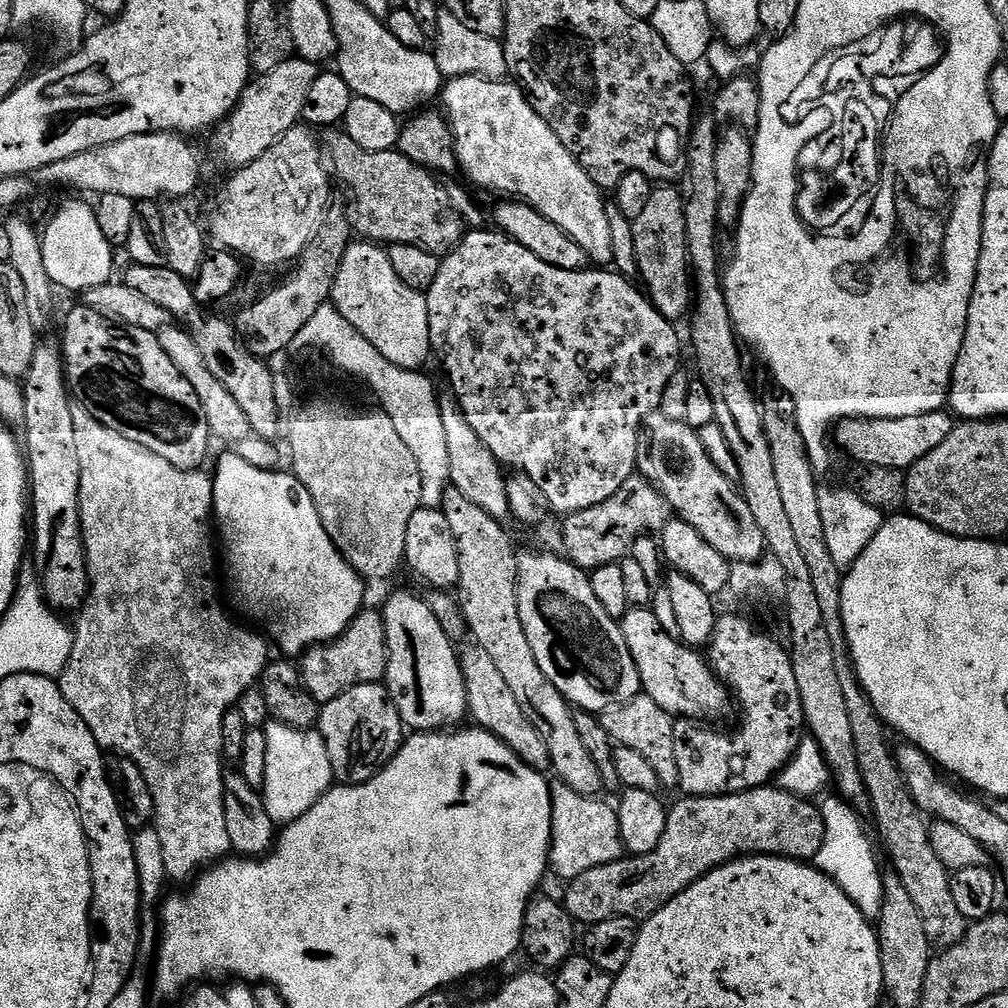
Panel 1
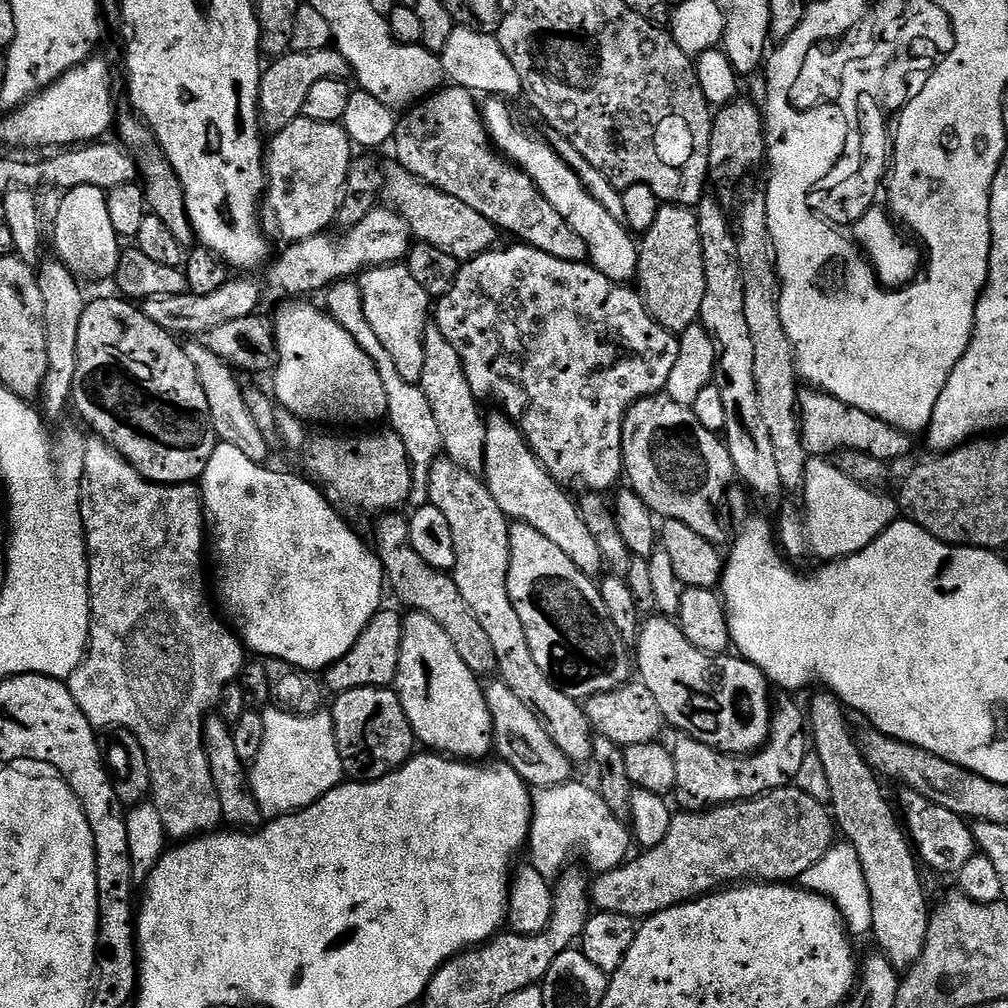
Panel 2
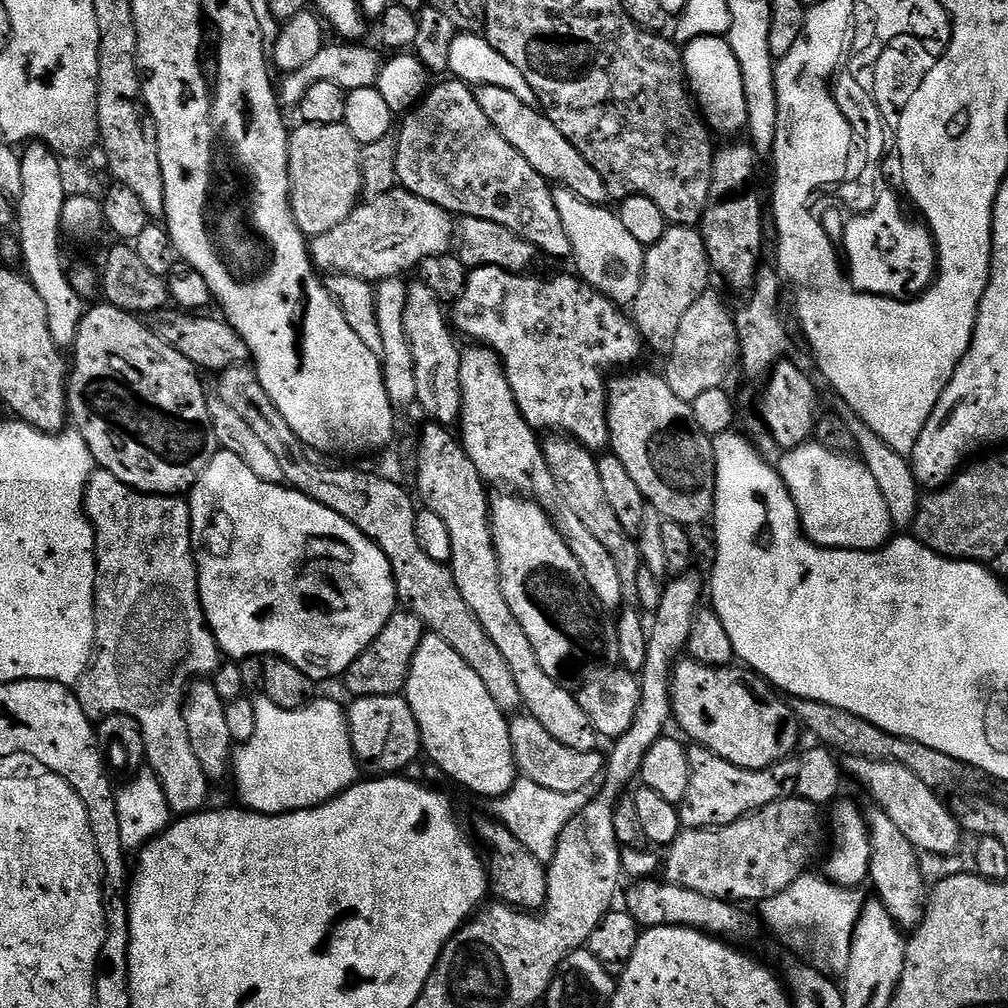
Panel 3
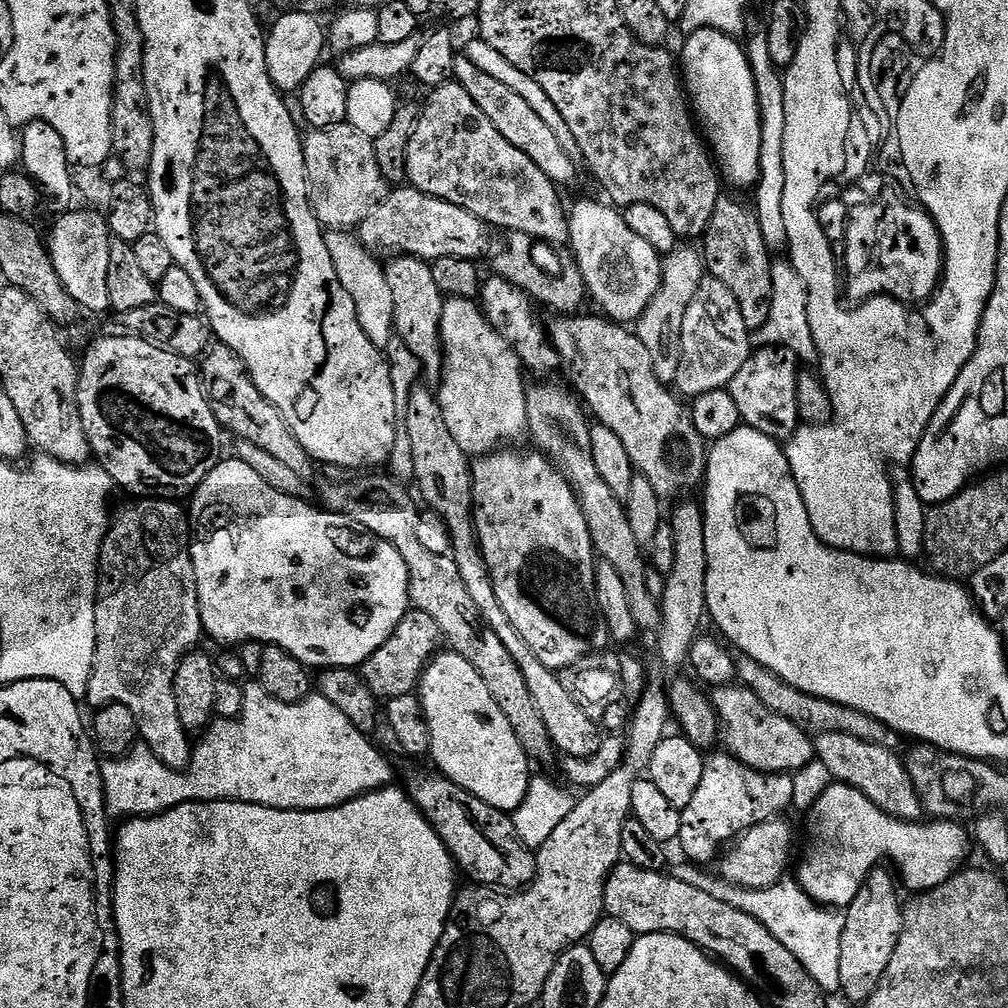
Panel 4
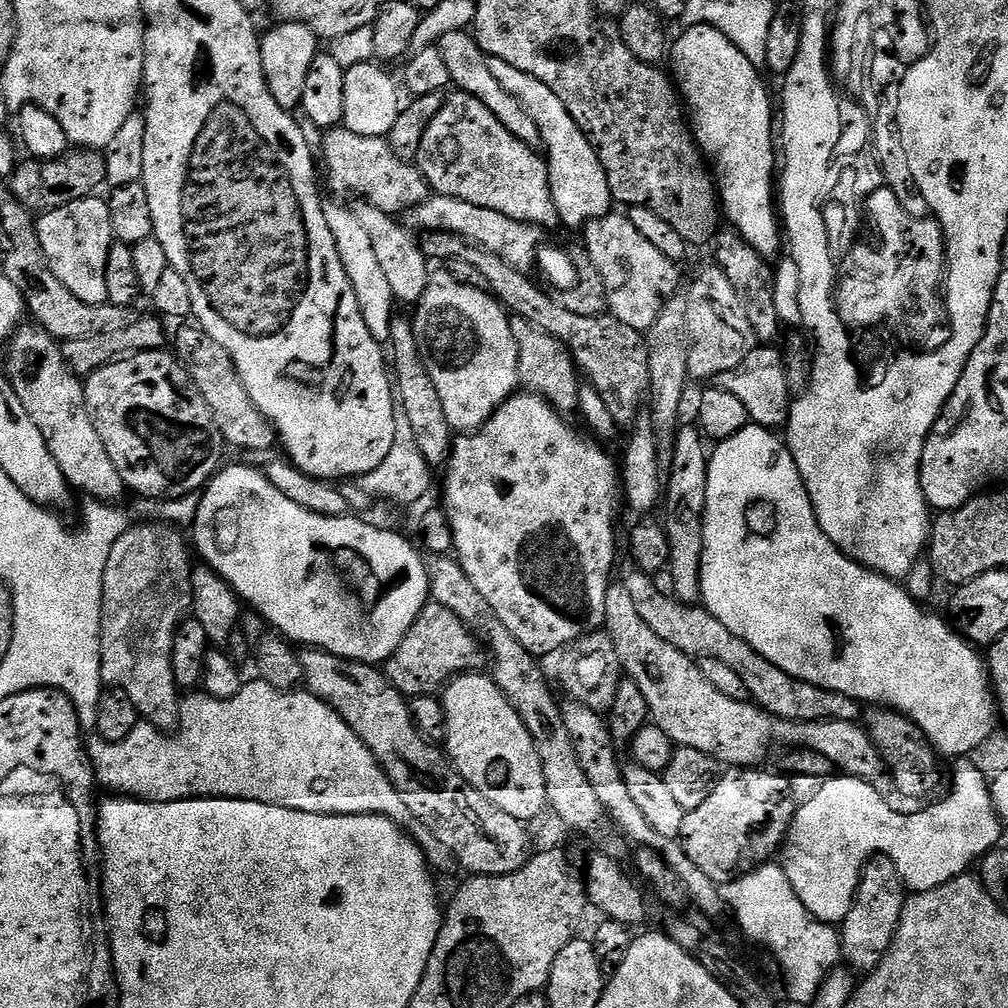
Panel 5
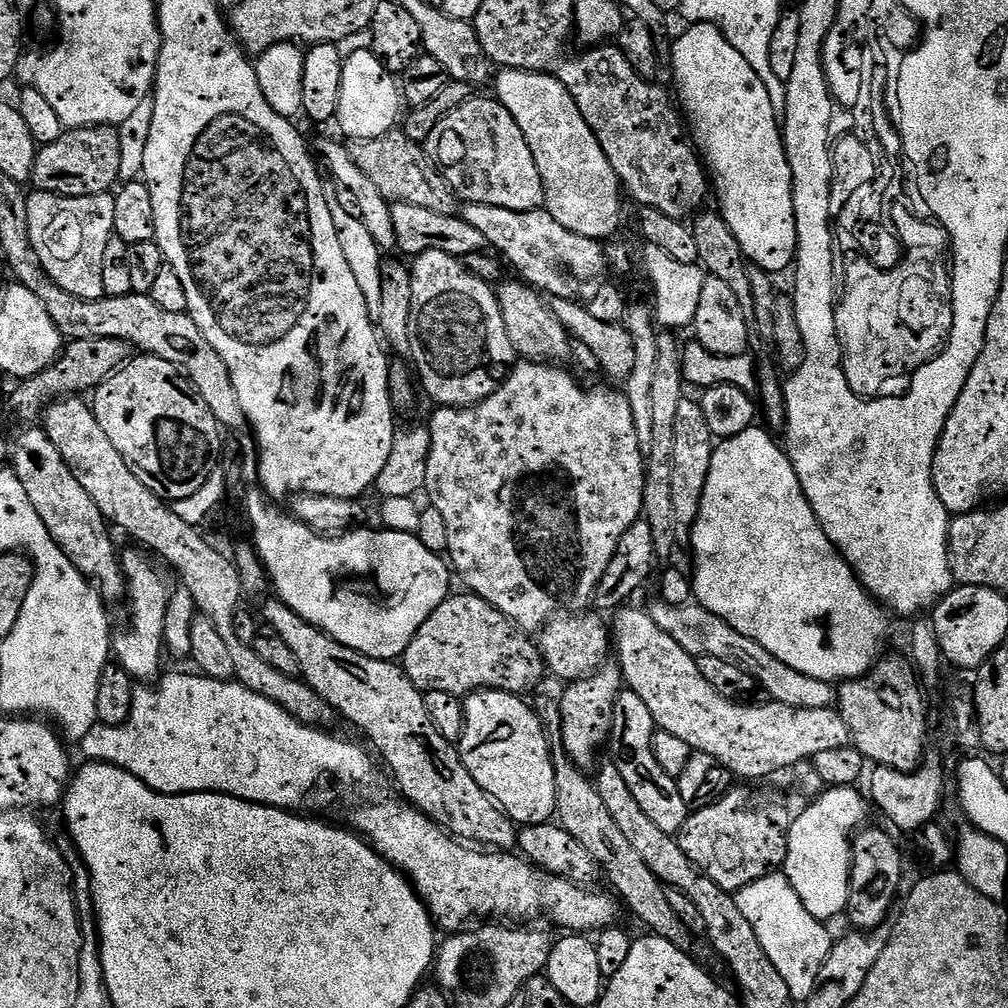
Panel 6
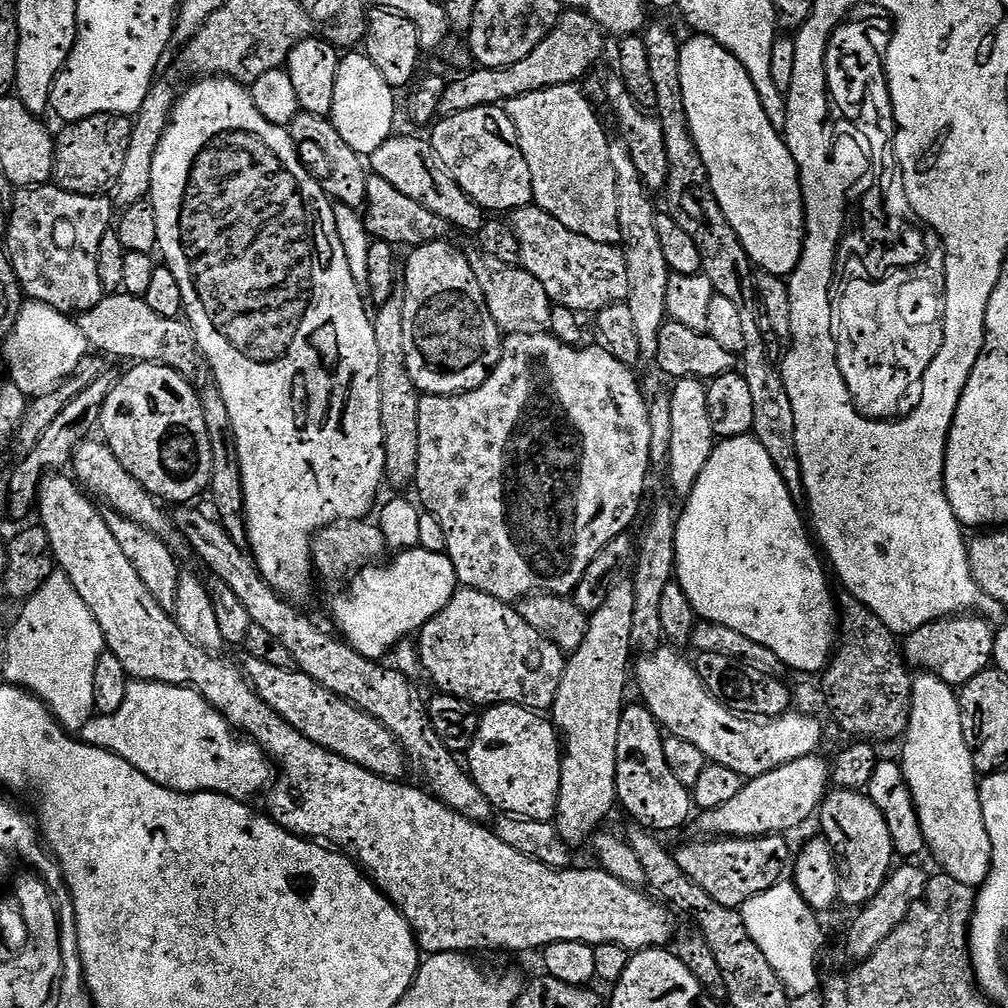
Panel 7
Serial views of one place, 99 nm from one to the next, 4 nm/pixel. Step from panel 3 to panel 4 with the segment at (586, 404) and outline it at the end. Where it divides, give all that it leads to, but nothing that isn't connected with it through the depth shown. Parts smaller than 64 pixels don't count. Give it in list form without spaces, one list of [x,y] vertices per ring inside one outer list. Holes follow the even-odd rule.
[[[492,274],[480,285],[478,303],[484,309],[484,315],[498,330],[498,334],[505,336],[514,345],[517,354],[520,355],[521,365],[529,373],[552,372],[556,367],[561,367],[561,358],[548,339],[545,321],[540,321],[540,316],[536,313],[537,305],[526,293],[514,288],[500,276]]]

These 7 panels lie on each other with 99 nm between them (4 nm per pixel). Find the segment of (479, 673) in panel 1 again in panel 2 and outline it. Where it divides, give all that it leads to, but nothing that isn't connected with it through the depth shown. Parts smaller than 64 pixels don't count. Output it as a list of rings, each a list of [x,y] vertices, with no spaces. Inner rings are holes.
[[[489,679],[484,688],[484,697],[492,719],[492,742],[495,755],[500,755],[497,757],[503,763],[509,764],[529,789],[562,786],[573,779],[572,760],[566,758],[566,754],[562,754],[558,746],[554,746],[550,734],[542,730],[542,722],[534,718],[534,710],[530,710],[530,706],[522,706],[514,690],[510,690],[510,686],[506,686],[504,680]]]

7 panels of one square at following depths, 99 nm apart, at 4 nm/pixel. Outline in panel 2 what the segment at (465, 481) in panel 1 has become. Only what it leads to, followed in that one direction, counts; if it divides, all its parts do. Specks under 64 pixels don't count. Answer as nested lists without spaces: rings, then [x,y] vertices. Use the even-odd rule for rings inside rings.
[[[435,326],[424,329],[425,361],[418,387],[426,394],[430,410],[434,412],[434,422],[438,422],[440,447],[449,460],[458,462],[462,470],[475,474],[484,471],[486,454],[486,416],[480,413],[481,405],[470,390],[470,382],[464,373],[457,351],[446,342],[446,338]]]

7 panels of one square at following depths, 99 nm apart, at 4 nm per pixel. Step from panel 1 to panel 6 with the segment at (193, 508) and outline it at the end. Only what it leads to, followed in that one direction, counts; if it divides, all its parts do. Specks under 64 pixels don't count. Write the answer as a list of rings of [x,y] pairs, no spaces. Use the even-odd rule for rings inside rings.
[[[132,546],[128,553],[120,556],[120,566],[124,571],[126,581],[126,603],[128,602],[128,620],[132,623],[132,633],[129,636],[117,635],[111,646],[115,663],[126,669],[133,678],[140,682],[147,681],[144,680],[147,676],[155,677],[161,671],[159,670],[160,656],[165,655],[166,606],[172,597],[163,574],[152,565],[151,559],[153,560],[153,557],[147,551],[136,546]]]

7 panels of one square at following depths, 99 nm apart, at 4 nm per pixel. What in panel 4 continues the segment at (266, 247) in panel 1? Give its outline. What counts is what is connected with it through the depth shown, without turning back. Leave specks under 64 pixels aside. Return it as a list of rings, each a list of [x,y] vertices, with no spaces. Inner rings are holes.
[[[345,122],[309,131],[303,141],[308,199],[312,201],[318,222],[328,230],[355,229],[390,191],[388,179],[378,170],[373,137],[354,130],[352,124]]]

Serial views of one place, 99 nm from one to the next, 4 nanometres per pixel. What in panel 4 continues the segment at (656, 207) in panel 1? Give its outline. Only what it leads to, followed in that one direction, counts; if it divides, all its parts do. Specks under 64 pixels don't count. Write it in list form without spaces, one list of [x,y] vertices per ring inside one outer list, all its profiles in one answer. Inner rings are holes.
[[[677,246],[673,252],[667,253],[662,260],[662,282],[658,286],[658,294],[650,298],[650,306],[634,325],[636,337],[650,350],[650,362],[654,362],[654,374],[664,385],[675,385],[678,378],[678,362],[682,346],[682,321],[686,318],[686,310],[690,310],[690,302],[694,302],[694,294],[698,294],[698,286],[706,279],[704,257],[701,249]]]

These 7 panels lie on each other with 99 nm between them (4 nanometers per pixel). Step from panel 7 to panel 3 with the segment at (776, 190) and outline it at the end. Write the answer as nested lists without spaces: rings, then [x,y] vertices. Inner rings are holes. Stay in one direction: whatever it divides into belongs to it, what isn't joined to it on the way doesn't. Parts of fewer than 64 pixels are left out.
[[[699,36],[683,45],[684,74],[688,87],[713,133],[721,132],[724,138],[736,138],[748,126],[746,114],[746,90],[742,90],[742,70],[738,70],[738,58],[730,50],[723,36]]]

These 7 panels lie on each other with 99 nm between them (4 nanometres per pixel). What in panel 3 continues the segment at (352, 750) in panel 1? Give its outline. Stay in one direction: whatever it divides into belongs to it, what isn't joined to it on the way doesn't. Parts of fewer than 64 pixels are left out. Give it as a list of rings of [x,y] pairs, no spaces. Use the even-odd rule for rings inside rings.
[[[403,695],[398,696],[358,696],[355,697],[351,701],[352,705],[347,705],[346,708],[346,715],[348,718],[348,733],[350,734],[350,742],[352,743],[352,749],[354,750],[354,754],[356,755],[357,761],[365,769],[368,768],[370,771],[369,773],[372,774],[400,774],[403,768],[408,768],[411,766],[412,763],[415,762],[416,759],[421,759],[422,756],[422,749],[420,746],[420,731],[418,730],[418,718],[414,718],[414,710],[410,710],[410,702],[405,698]]]

